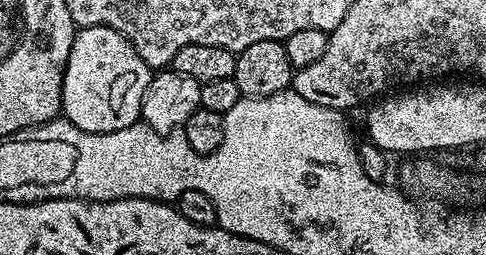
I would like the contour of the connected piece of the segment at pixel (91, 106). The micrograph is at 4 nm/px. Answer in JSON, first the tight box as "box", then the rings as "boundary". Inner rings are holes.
{"box":[62,25,153,133],"boundary":[[[101,25],[77,28],[62,83],[63,120],[91,133],[122,131],[122,127],[135,125],[141,120],[144,92],[153,76],[153,70],[118,31]]]}

